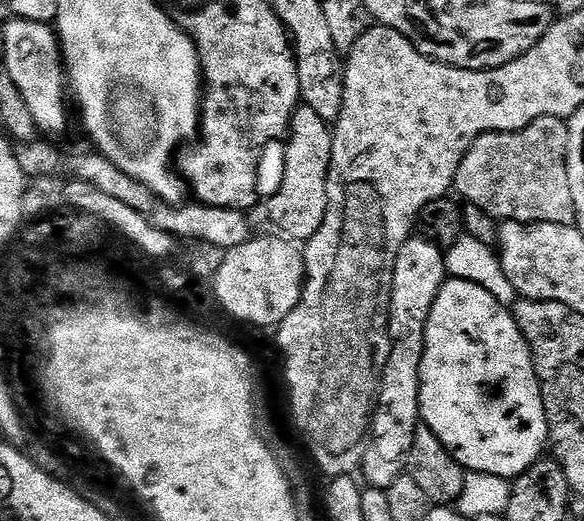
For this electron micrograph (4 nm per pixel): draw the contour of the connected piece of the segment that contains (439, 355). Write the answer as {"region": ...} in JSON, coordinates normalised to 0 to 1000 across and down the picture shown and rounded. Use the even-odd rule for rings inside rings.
{"region":[[[774,532],[764,534],[762,543],[752,555],[745,570],[745,585],[738,585],[738,601],[731,608],[731,631],[728,633],[728,668],[724,670],[724,693],[717,708],[717,777],[721,779],[721,812],[759,846],[759,854],[786,885],[798,906],[818,904],[848,916],[861,916],[868,921],[880,921],[887,912],[897,908],[921,881],[928,879],[932,862],[940,850],[940,818],[933,798],[933,779],[926,760],[926,729],[920,724],[920,710],[913,699],[913,679],[882,616],[877,595],[865,589],[827,547],[813,547],[807,539],[793,539]]]}

